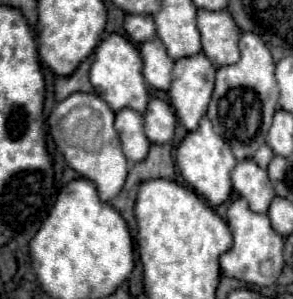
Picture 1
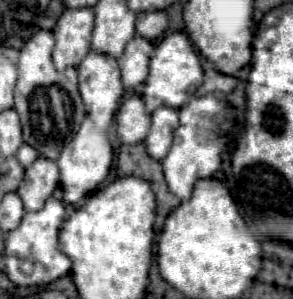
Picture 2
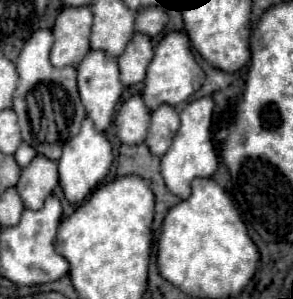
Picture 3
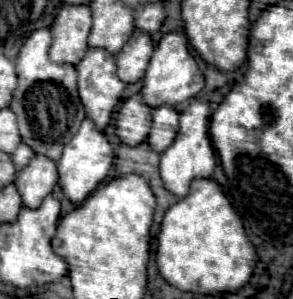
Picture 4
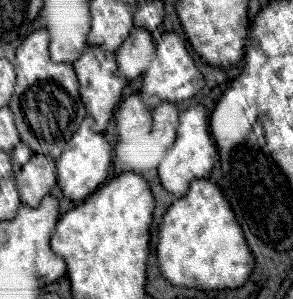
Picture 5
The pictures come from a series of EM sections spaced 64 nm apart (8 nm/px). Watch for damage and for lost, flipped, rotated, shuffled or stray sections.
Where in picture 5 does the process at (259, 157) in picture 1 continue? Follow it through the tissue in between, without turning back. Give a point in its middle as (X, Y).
(22, 153)

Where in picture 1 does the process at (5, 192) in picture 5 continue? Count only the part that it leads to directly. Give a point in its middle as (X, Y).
(283, 218)

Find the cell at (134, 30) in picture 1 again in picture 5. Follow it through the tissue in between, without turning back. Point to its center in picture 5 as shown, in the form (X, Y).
(149, 14)

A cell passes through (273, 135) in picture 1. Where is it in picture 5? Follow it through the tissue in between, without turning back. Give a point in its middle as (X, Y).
(3, 129)

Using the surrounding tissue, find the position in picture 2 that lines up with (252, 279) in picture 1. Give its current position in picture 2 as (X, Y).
(40, 279)

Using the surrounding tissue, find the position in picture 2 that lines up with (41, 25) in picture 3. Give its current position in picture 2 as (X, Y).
(41, 25)

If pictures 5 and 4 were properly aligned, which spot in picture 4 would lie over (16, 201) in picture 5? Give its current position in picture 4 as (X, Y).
(16, 201)

